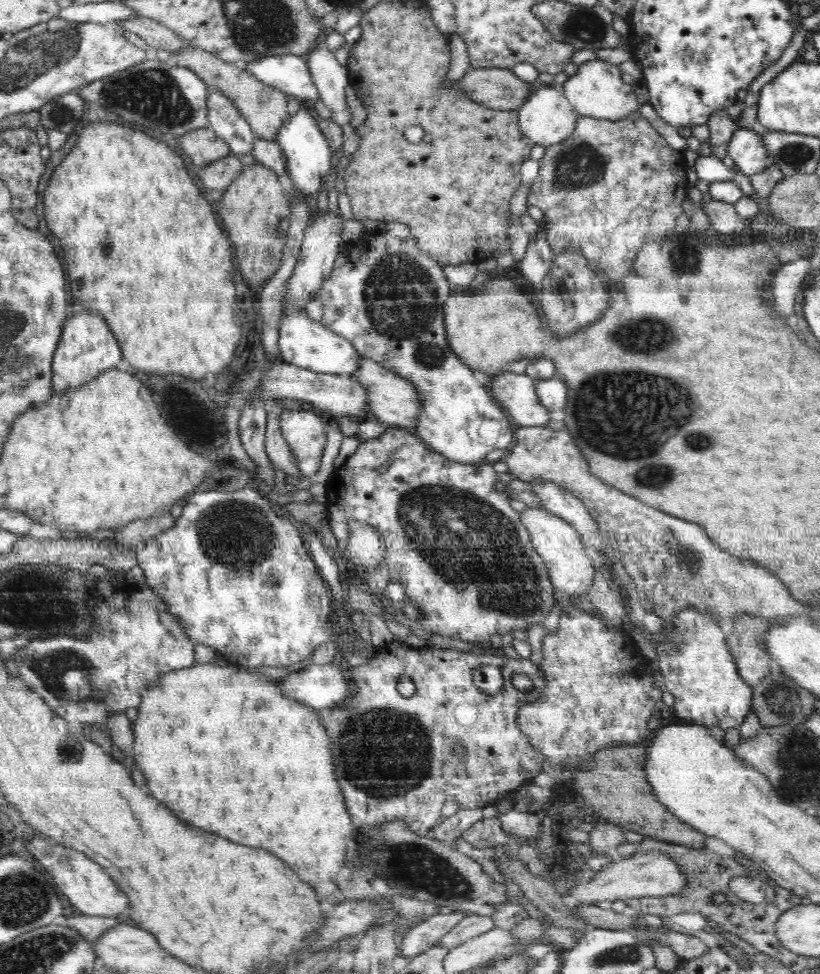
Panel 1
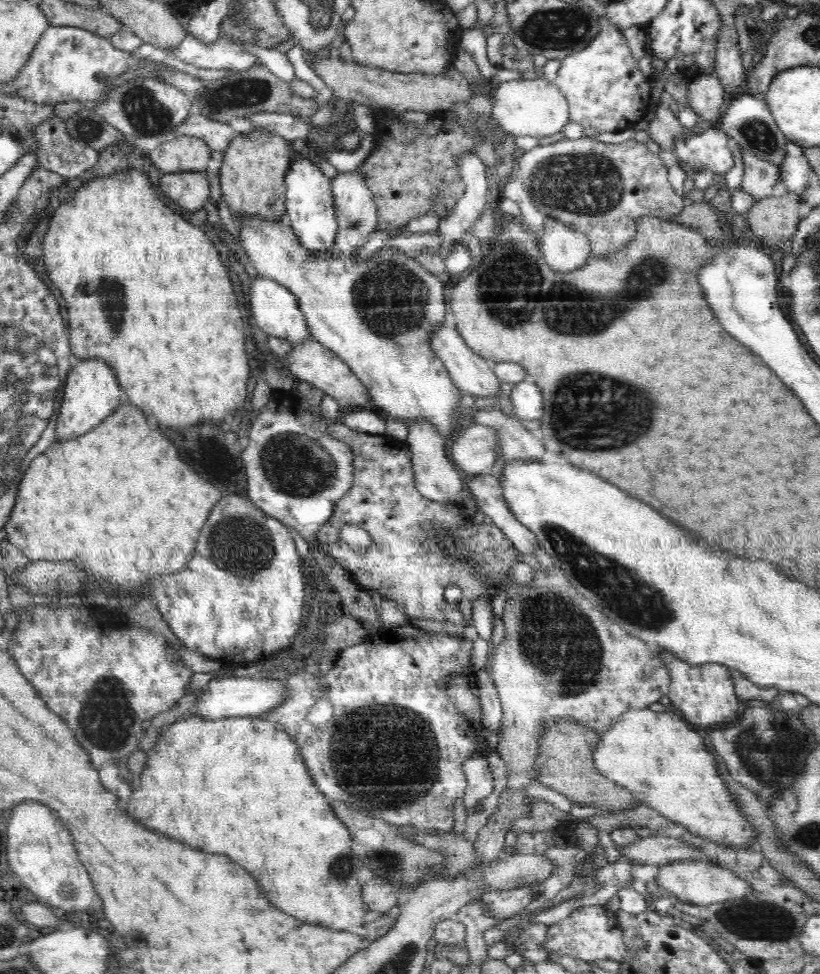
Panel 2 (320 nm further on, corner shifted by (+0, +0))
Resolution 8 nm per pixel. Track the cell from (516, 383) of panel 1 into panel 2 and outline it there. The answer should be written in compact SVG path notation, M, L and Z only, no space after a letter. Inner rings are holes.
M449 327L438 328L432 334L433 349L445 367L449 371L449 375L456 383L457 388L462 392L467 392L474 397L492 396L499 392L501 380L498 380L496 373L493 371L492 364L489 360L482 358L468 347L464 339L460 336L457 329Z

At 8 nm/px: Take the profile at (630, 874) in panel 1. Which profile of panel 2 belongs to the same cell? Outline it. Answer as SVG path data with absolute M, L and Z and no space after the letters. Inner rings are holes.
M700 859L662 864L660 874L658 874L658 882L664 890L674 894L674 898L680 898L682 902L692 902L692 904L716 904L752 894L750 884L736 876L730 868Z

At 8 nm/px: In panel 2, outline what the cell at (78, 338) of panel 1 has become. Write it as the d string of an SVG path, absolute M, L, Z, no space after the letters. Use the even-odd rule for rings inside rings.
M100 357L82 358L78 366L71 368L67 373L61 392L61 406L57 418L56 439L68 439L78 437L86 433L88 429L94 428L106 416L114 412L115 406L120 400L120 385L112 365Z

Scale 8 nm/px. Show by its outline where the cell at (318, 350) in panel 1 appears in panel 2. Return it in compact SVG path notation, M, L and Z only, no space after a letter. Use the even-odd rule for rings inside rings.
M254 277L250 284L250 310L252 310L255 325L269 336L284 339L292 347L302 347L310 338L308 321L298 304L297 296L289 290L277 287L275 280L266 277Z

